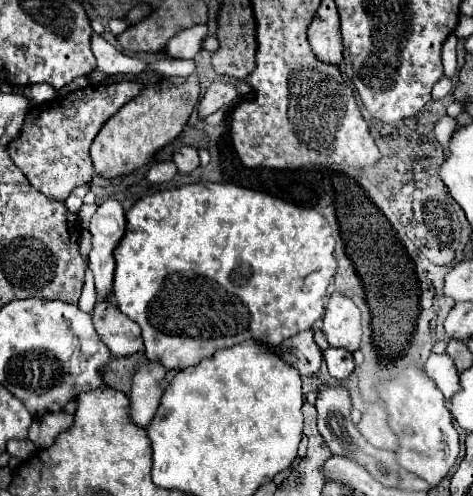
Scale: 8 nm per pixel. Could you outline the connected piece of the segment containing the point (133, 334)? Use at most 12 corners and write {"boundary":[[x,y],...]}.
{"boundary":[[98,301],[94,327],[114,357],[144,349],[138,323]]}

